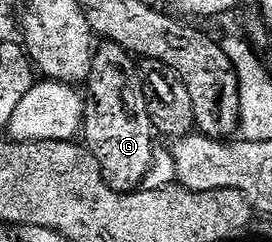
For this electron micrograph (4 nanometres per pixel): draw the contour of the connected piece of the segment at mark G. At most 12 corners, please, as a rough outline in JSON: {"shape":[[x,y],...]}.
{"shape":[[103,41],[80,131],[117,194],[154,166],[135,55]]}

